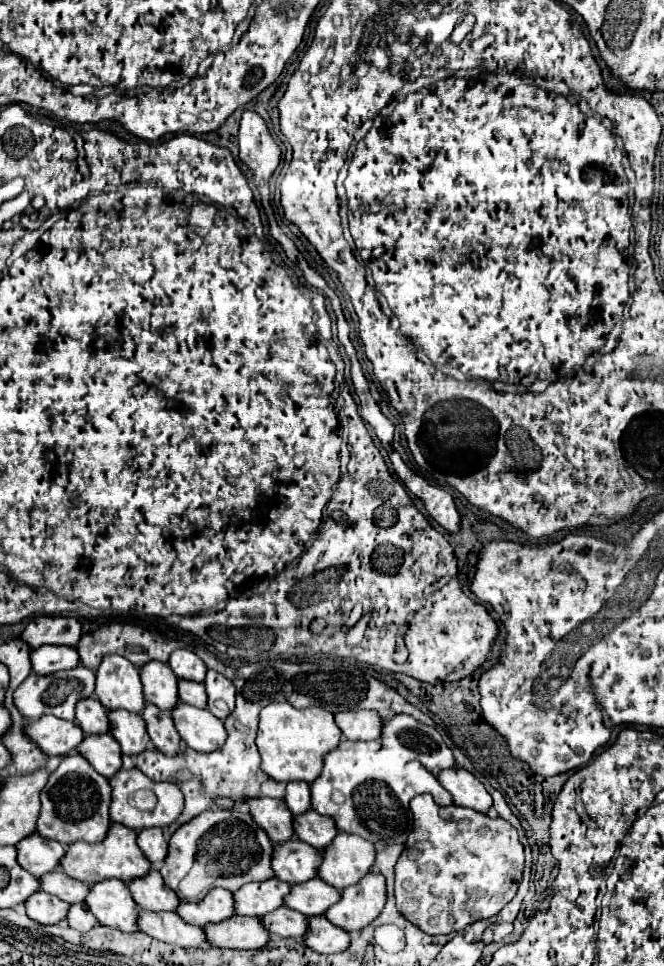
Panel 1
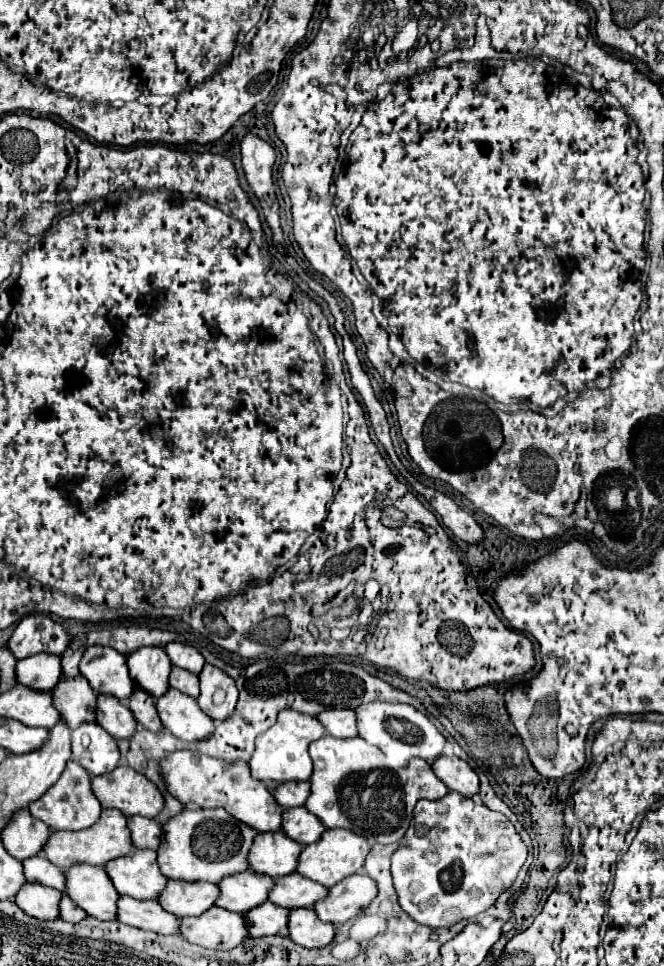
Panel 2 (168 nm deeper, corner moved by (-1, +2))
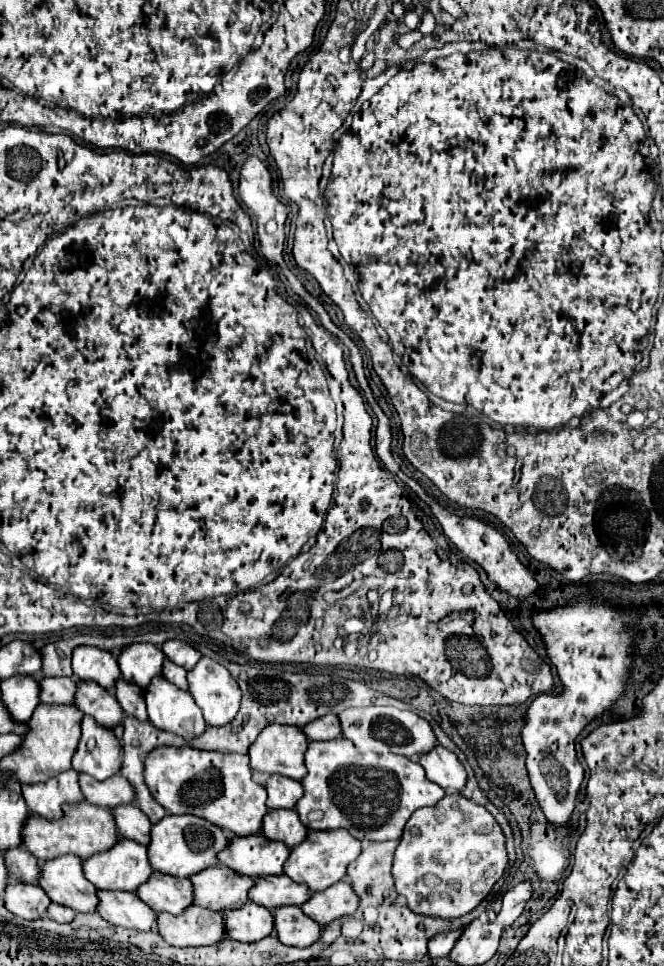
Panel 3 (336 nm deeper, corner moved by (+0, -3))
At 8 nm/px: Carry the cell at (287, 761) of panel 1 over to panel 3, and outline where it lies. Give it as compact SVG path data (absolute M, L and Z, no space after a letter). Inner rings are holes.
M270 725L250 745L250 765L254 771L278 773L302 781L306 777L304 751L308 747L306 733L296 725Z

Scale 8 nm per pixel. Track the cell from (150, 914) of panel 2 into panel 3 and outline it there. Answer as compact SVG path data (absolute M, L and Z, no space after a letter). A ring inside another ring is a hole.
M98 891L98 913L112 925L136 931L150 931L158 913L150 909L138 895L124 891Z

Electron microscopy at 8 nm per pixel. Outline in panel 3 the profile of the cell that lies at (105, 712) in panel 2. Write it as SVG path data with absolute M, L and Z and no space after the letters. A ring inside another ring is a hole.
M78 681L78 693L76 693L76 707L84 713L90 715L98 721L98 725L104 725L106 729L114 729L116 725L122 723L124 711L118 705L116 697L102 689L100 685L88 681Z

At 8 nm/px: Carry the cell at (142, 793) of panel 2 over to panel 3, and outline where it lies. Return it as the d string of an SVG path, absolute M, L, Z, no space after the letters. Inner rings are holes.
M80 775L80 787L84 799L98 807L114 809L118 805L134 803L134 789L130 789L130 781L122 775L114 775L106 781L96 781L90 775Z

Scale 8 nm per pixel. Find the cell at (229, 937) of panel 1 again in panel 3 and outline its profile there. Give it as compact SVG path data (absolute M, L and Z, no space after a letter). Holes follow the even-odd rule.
M198 905L188 907L182 915L158 915L158 933L174 947L216 945L226 937L224 929L224 917L220 913L212 913Z

